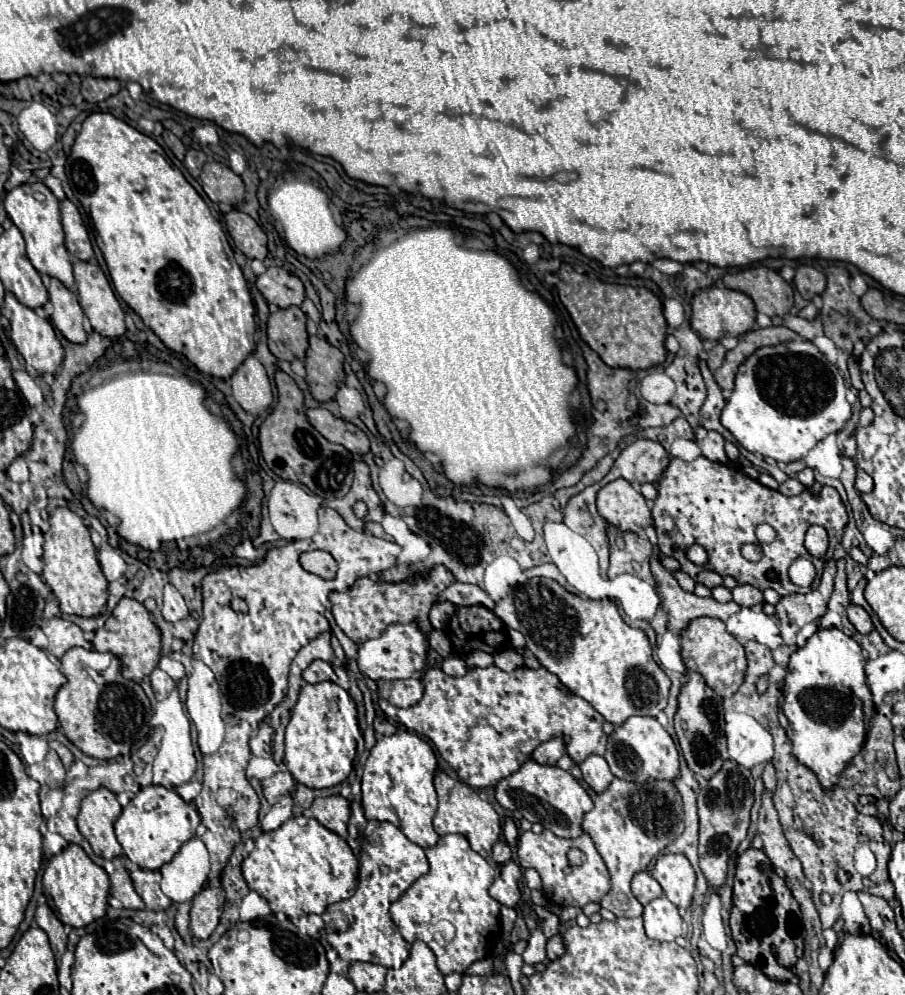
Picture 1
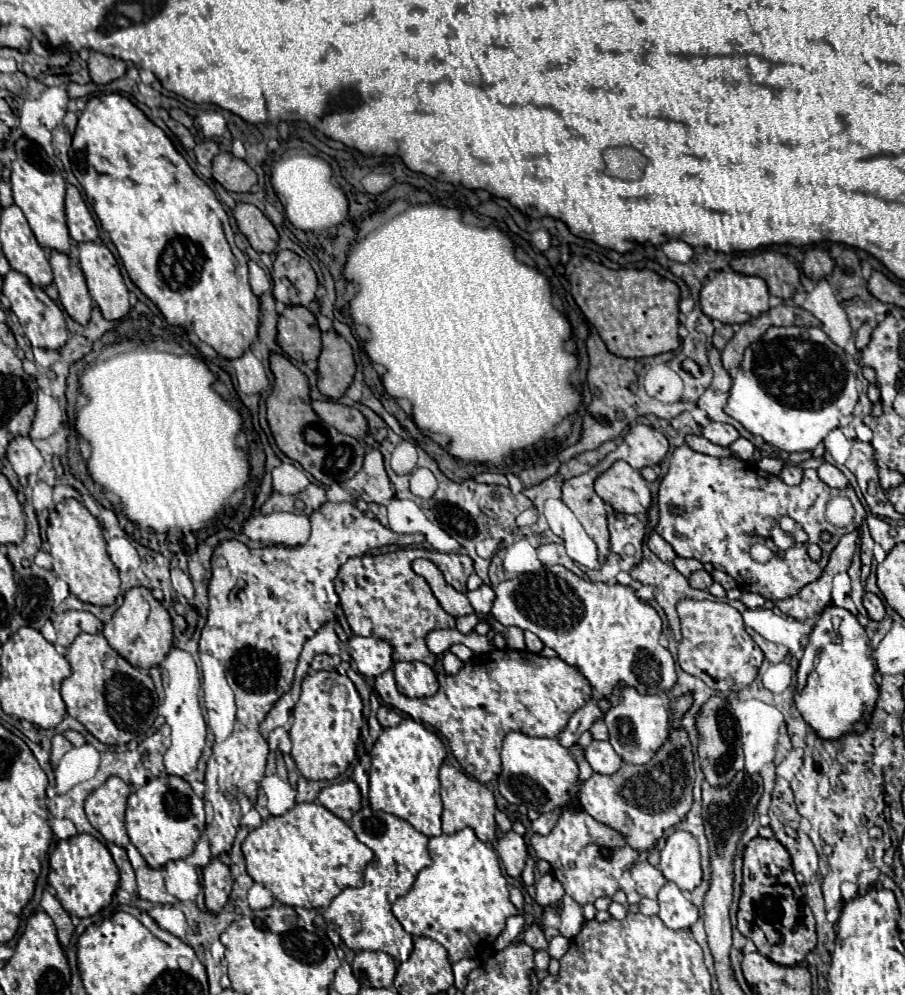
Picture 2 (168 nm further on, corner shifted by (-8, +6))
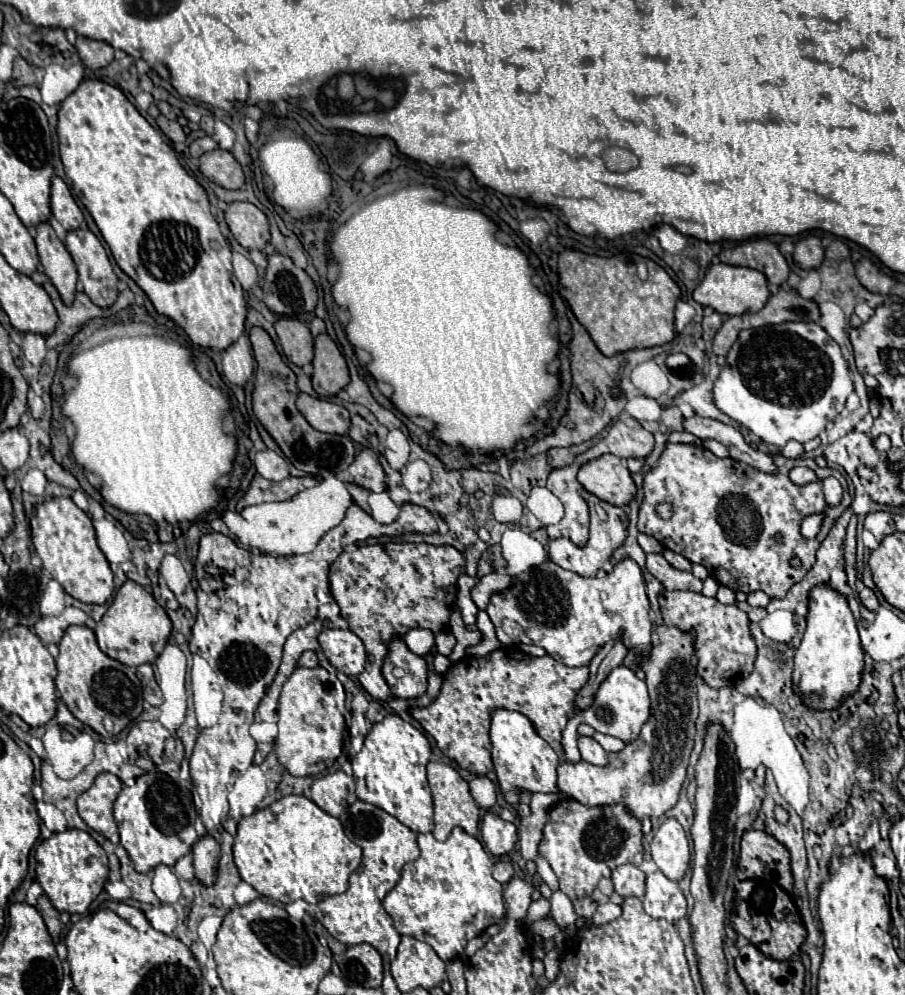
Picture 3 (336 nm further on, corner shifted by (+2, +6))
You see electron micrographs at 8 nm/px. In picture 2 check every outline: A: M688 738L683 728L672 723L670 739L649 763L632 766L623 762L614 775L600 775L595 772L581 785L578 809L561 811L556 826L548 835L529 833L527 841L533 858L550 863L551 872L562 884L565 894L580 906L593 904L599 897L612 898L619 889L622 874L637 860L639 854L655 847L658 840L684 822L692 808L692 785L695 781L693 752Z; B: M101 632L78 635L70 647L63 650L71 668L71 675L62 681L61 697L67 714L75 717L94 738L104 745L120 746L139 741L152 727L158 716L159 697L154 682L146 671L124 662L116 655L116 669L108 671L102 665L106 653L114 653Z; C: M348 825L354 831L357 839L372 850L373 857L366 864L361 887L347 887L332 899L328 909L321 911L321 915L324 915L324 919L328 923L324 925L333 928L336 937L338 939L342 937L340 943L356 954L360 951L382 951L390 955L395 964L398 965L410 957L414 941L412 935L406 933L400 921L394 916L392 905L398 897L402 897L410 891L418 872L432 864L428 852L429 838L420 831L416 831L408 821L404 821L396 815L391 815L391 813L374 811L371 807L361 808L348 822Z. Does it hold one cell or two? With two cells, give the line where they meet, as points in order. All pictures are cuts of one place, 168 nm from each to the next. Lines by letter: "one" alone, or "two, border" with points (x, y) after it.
A: two, border (578, 809), (585, 810), (598, 822), (616, 830), (624, 841), (639, 853)
B: one
C: one

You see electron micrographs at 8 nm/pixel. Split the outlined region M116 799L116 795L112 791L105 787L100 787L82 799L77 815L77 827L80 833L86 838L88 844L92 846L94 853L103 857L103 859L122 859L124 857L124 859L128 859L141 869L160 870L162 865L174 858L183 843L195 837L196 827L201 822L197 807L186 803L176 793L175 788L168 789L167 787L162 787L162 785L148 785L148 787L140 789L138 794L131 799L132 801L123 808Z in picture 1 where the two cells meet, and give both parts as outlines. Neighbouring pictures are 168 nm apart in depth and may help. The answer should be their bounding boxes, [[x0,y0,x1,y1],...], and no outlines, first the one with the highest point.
[[114,785,201,870],[77,787,123,859]]

